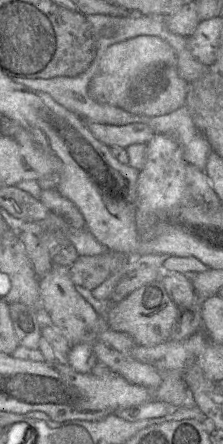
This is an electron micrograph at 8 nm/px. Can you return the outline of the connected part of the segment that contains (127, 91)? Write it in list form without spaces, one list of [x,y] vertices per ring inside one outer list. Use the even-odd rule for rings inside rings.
[[[140,35],[123,42],[115,43],[110,47],[108,47],[104,55],[102,56],[100,60],[100,65],[99,65],[99,71],[89,83],[89,88],[88,88],[89,95],[91,98],[93,98],[95,101],[99,103],[115,106],[136,115],[158,116],[158,115],[163,115],[171,111],[177,110],[185,106],[187,92],[188,92],[189,84],[191,82],[188,82],[179,74],[178,68],[176,66],[176,60],[177,60],[177,53],[175,49],[171,45],[169,45],[165,40],[157,36]],[[162,67],[169,67],[169,68],[164,73],[162,73],[160,70],[160,68]],[[161,75],[164,75],[163,86],[161,84],[157,85],[157,80]]]

